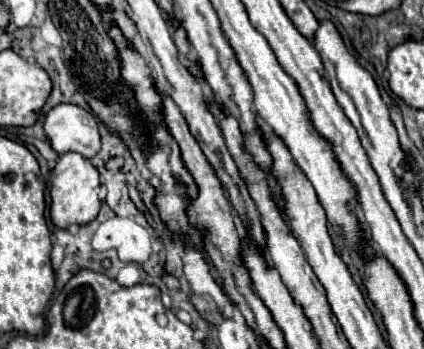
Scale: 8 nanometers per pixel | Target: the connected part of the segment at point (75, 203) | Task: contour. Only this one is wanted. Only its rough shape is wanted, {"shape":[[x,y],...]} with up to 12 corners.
{"shape":[[81,154],[51,170],[51,220],[87,224],[101,208],[99,172]]}

